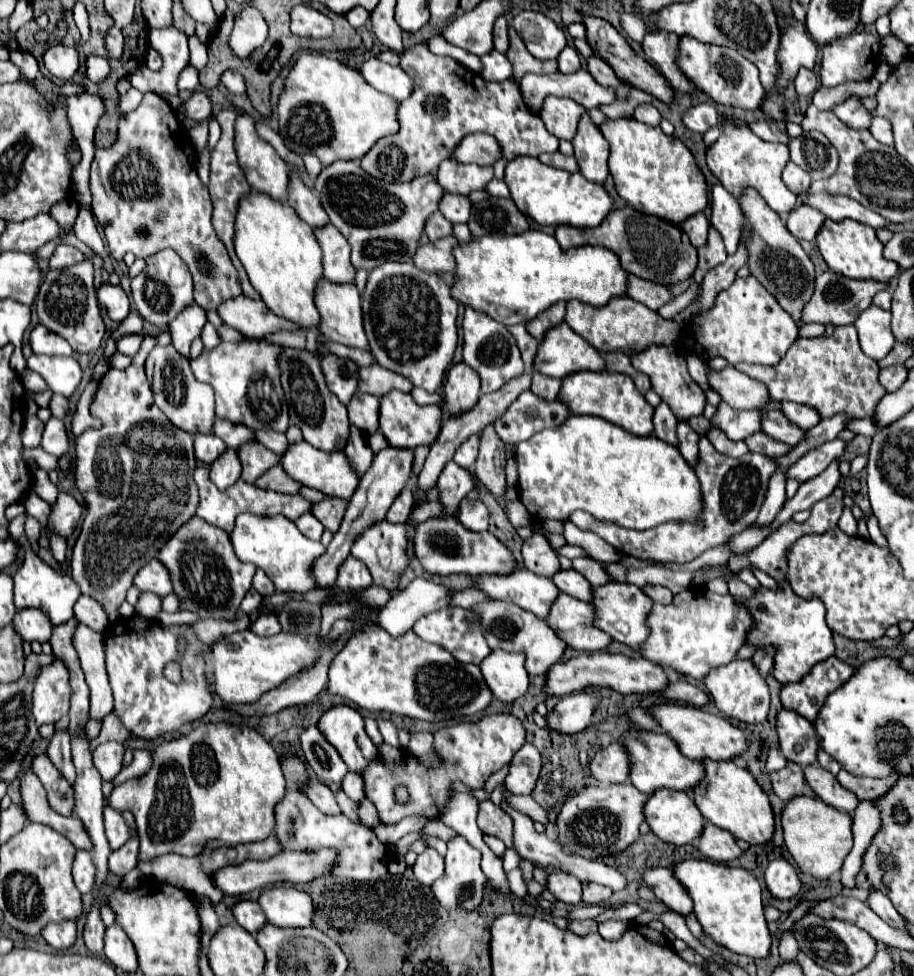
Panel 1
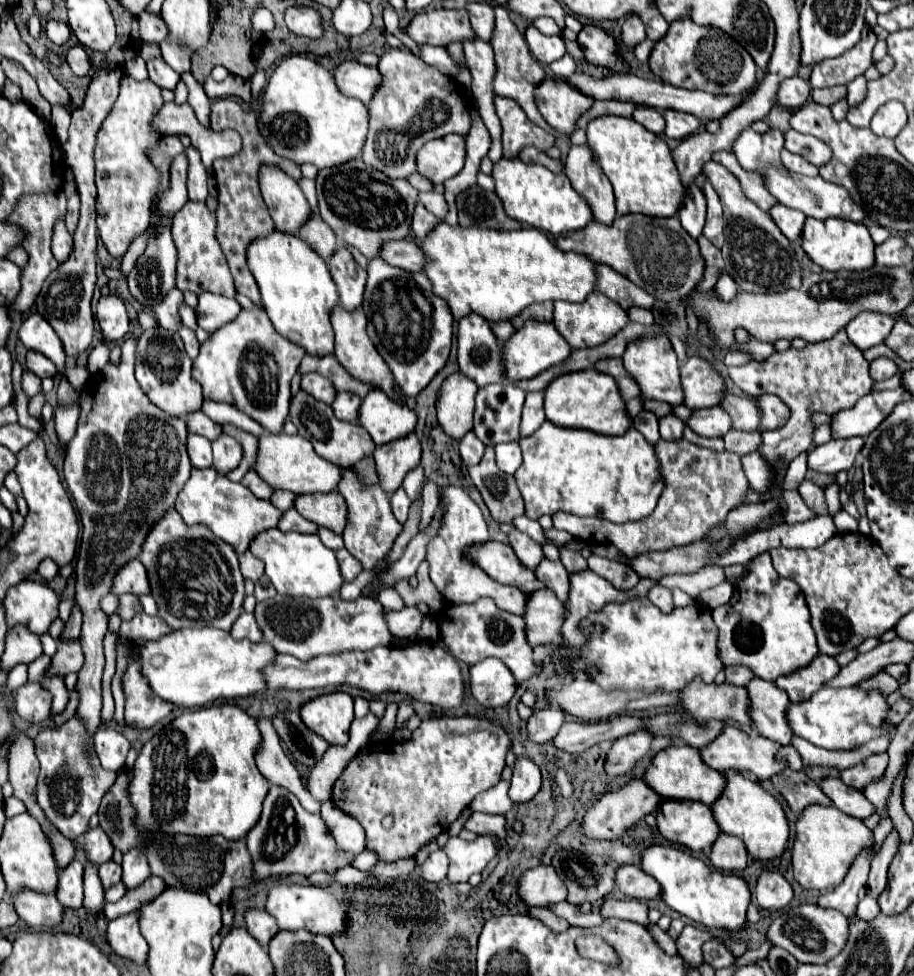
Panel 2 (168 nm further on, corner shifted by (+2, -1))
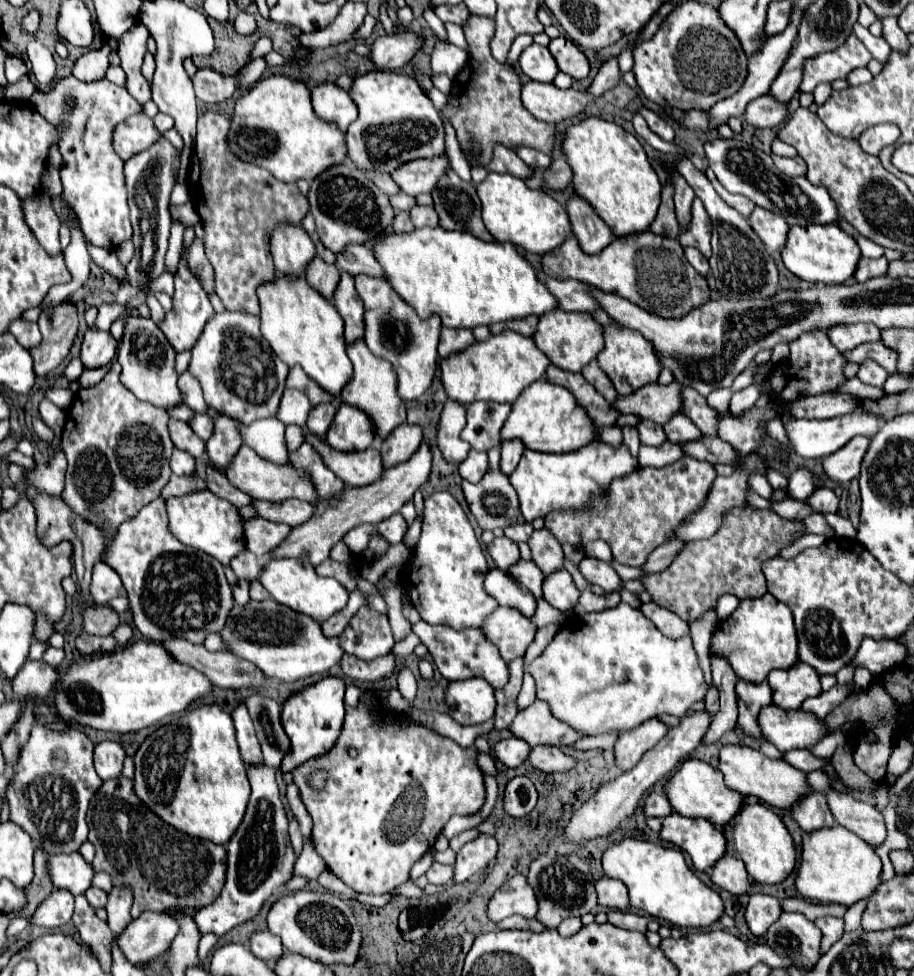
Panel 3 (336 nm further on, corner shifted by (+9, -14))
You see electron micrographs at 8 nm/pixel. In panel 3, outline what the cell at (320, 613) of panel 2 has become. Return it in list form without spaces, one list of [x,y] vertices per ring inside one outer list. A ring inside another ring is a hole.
[[[272,598],[262,602],[250,600],[244,608],[234,604],[224,628],[220,630],[220,636],[228,652],[240,660],[256,664],[256,668],[260,668],[268,680],[278,682],[294,682],[312,674],[324,674],[344,654],[338,638],[326,638],[322,634],[320,622],[300,612],[292,612],[282,604],[276,604]]]

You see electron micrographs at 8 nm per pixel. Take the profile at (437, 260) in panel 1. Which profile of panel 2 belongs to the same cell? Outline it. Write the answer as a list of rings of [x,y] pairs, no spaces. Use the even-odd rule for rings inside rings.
[[[389,241],[383,245],[381,257],[395,267],[401,267],[405,271],[413,271],[419,273],[423,271],[423,267],[427,265],[427,255],[423,255],[421,247],[415,241]]]

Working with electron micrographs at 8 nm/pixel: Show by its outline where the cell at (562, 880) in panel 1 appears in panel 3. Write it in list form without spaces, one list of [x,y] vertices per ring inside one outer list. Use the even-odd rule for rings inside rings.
[[[516,874],[502,888],[494,892],[488,902],[488,918],[492,922],[500,922],[512,914],[520,914],[524,918],[534,918],[538,912],[536,894],[530,888],[526,876]]]

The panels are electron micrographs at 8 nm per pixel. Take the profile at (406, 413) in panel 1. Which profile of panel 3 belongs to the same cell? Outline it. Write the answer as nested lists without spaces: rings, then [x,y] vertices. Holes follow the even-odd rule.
[[[340,404],[332,426],[328,428],[324,440],[330,448],[340,452],[352,452],[352,450],[366,450],[374,442],[374,432],[370,418],[356,410],[354,406]]]

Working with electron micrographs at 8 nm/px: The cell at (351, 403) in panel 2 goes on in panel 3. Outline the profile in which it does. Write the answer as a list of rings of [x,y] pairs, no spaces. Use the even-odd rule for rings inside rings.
[[[318,404],[308,414],[306,428],[316,436],[324,436],[328,432],[332,420],[334,420],[334,414],[336,414],[336,406],[334,404]]]

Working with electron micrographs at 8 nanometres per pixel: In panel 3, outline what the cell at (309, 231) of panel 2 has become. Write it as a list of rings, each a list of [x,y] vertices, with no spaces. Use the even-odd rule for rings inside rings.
[[[318,256],[308,264],[306,268],[306,280],[312,288],[316,288],[316,292],[320,292],[326,300],[332,300],[334,290],[340,282],[340,270],[332,264],[326,264],[324,260],[320,260]]]

